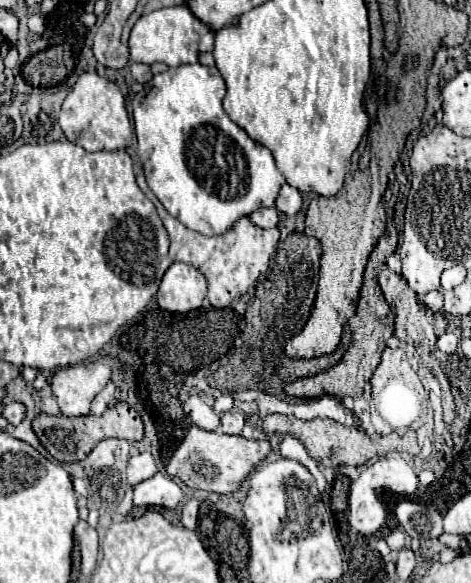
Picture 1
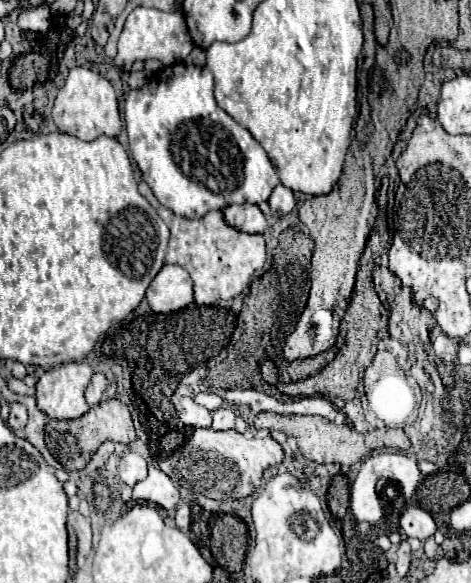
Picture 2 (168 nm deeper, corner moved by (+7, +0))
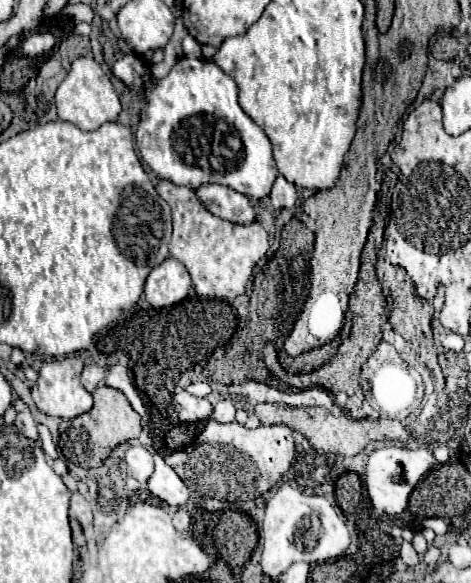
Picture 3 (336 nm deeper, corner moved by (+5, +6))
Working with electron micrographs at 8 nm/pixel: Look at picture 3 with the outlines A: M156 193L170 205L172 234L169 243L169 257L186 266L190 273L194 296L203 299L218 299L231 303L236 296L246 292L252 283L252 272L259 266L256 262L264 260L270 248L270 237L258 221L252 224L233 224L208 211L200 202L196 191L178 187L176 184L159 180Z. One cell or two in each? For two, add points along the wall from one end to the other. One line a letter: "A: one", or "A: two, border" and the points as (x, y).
A: one

